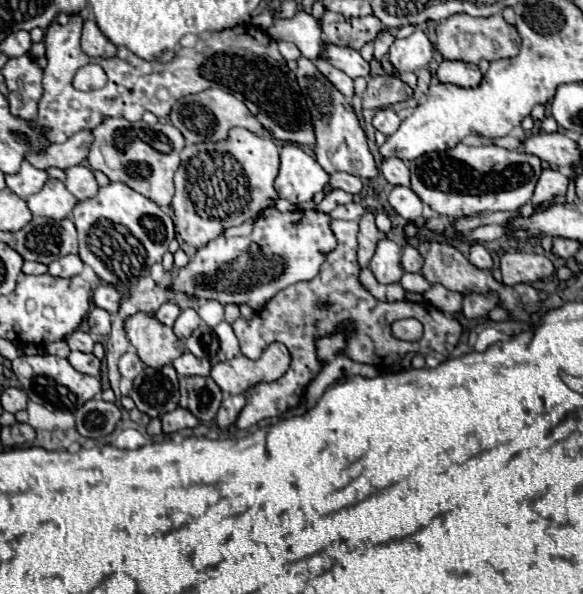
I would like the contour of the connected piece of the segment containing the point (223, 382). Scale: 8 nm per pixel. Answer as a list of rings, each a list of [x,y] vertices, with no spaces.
[[[271,343],[257,361],[237,355],[211,367],[211,379],[229,395],[241,395],[253,385],[277,381],[289,367],[289,351],[283,343]]]

